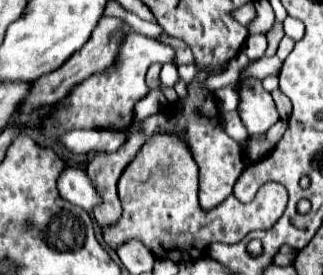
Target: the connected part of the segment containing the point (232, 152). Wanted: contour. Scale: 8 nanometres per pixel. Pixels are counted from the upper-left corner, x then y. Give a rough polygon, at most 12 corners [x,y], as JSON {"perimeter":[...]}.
{"perimeter":[[189,84],[185,100],[149,116],[155,132],[181,134],[199,164],[203,210],[223,202],[243,172],[239,144],[219,124],[215,98]]}

